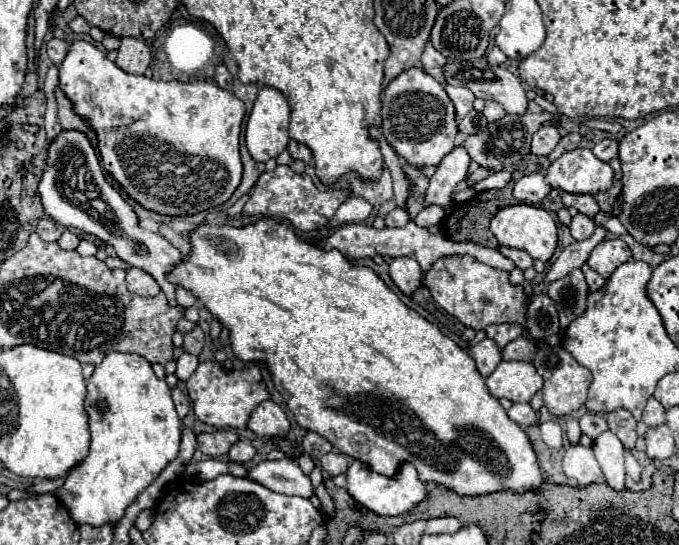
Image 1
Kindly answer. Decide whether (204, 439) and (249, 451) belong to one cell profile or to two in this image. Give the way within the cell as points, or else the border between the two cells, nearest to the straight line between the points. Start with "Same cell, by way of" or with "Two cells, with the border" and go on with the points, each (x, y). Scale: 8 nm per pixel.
Two cells, with the border (227, 455), (228, 451), (230, 450), (230, 447), (233, 447), (234, 443), (237, 443), (240, 439)

